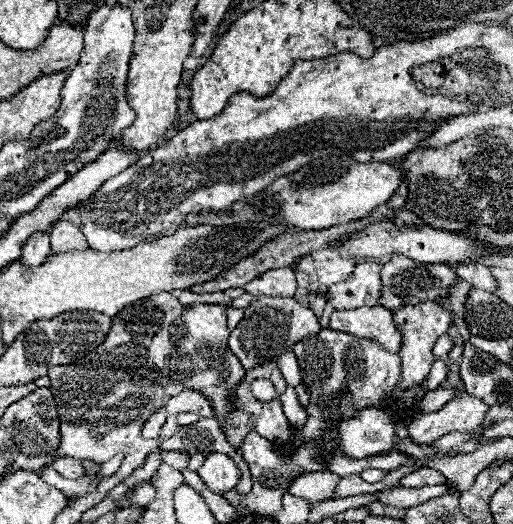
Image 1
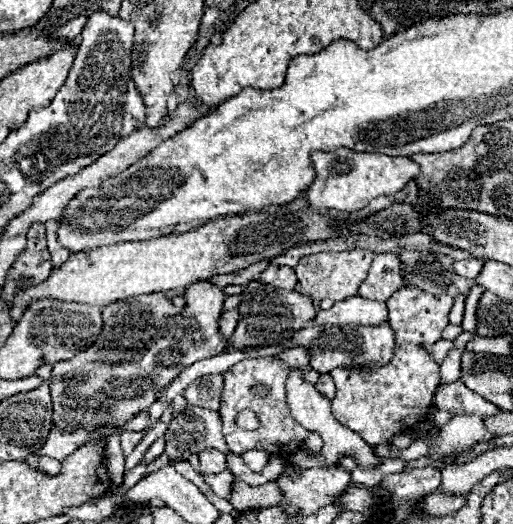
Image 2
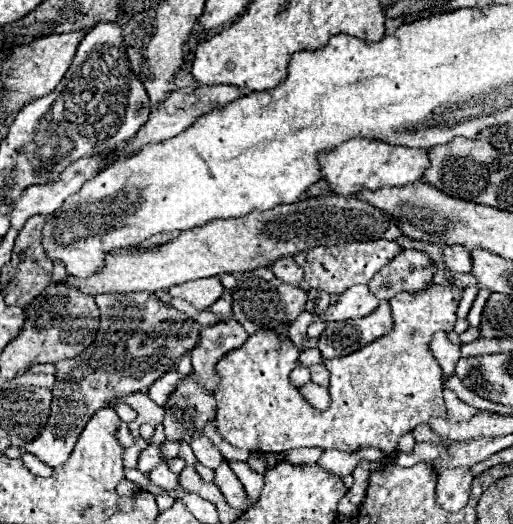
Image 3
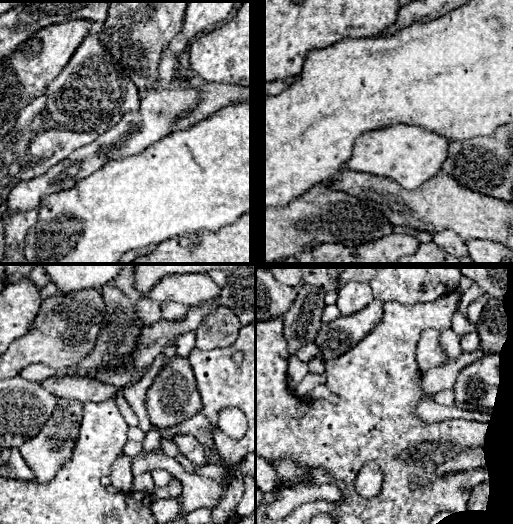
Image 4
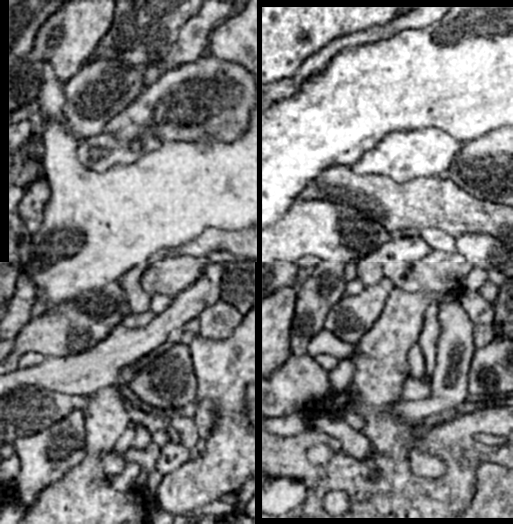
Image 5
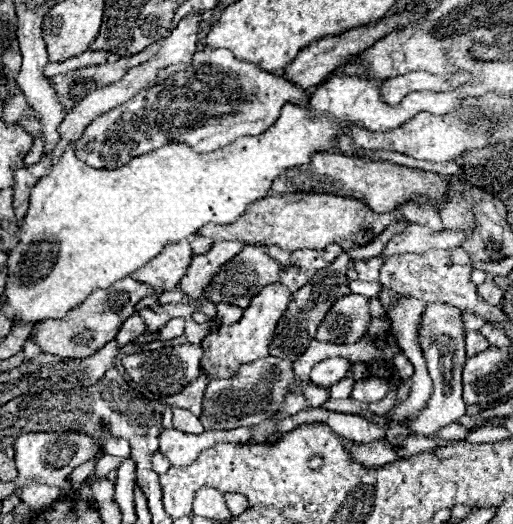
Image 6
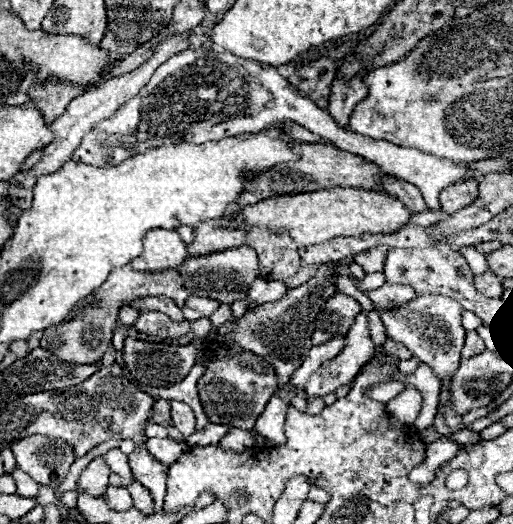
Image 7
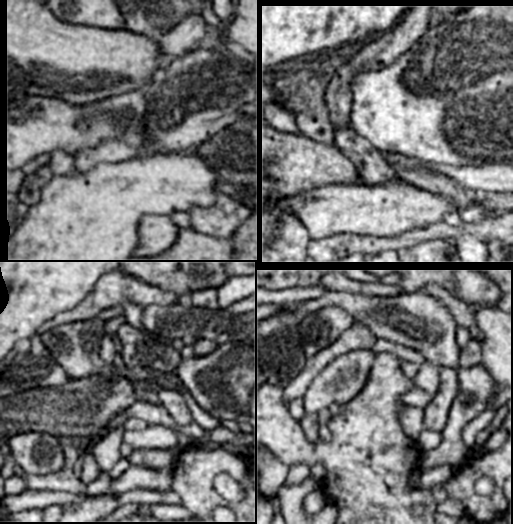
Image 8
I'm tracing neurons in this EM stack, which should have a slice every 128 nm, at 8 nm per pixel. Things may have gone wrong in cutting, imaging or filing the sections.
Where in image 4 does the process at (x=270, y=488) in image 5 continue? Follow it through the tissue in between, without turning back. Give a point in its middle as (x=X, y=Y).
(x=289, y=498)

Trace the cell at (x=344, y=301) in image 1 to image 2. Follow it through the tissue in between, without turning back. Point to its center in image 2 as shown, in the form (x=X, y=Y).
(x=386, y=277)

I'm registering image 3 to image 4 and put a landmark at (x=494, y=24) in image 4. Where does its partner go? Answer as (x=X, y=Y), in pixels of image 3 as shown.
(x=485, y=25)

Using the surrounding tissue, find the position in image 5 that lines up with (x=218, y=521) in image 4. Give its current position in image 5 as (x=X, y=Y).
(x=219, y=517)

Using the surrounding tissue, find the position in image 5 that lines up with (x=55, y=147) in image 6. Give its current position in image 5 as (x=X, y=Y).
(x=63, y=146)

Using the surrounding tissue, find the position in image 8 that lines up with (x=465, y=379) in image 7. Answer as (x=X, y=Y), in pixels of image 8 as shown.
(x=462, y=387)

